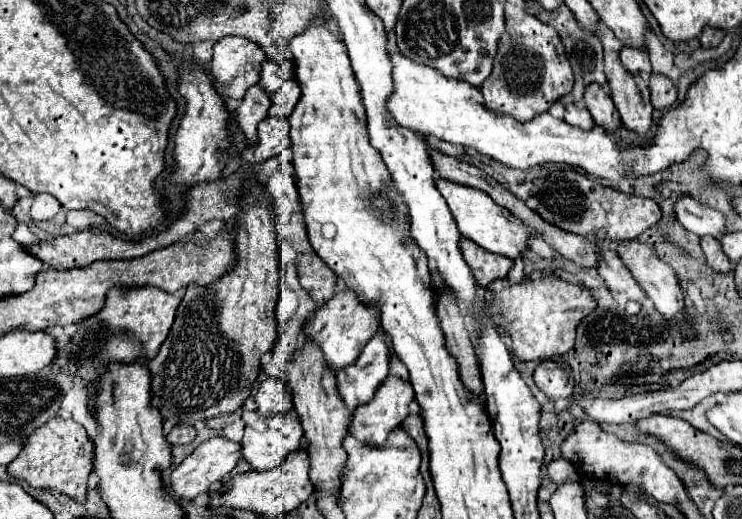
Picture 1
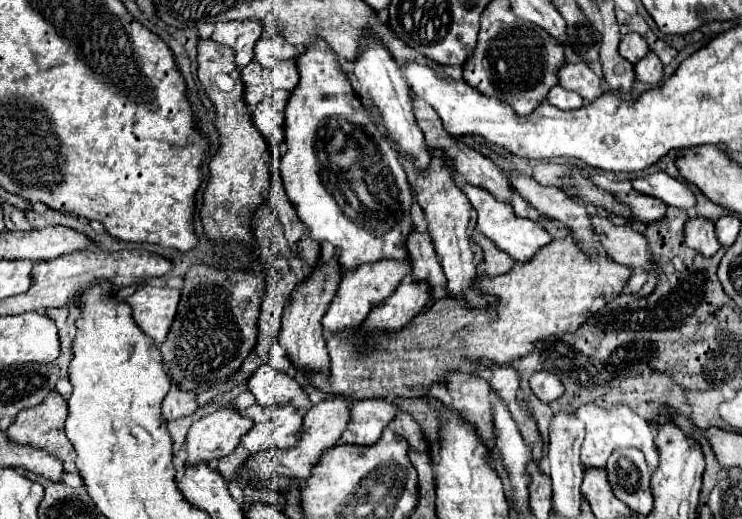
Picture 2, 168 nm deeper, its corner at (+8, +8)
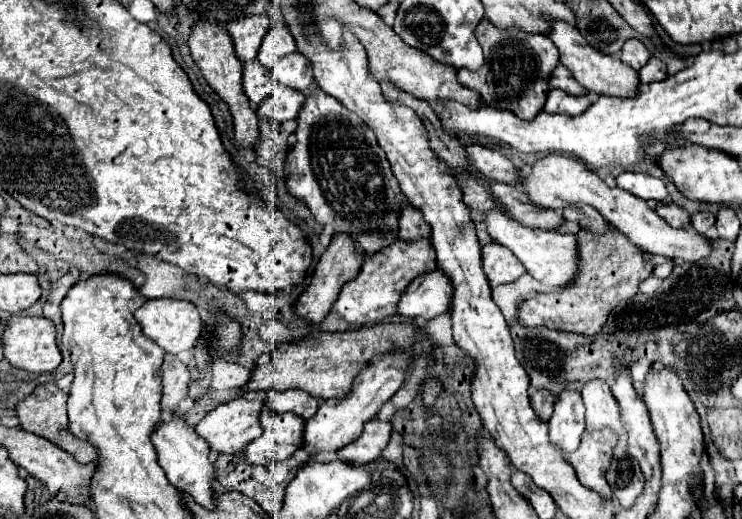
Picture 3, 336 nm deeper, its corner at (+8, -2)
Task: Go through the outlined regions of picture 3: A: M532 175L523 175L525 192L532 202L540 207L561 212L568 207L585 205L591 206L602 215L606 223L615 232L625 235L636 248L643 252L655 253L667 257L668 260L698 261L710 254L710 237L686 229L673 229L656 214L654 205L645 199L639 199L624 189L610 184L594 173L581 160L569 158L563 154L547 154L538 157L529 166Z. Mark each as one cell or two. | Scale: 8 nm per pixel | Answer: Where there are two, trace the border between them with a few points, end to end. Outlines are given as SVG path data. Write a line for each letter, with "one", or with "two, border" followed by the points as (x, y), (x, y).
A: one

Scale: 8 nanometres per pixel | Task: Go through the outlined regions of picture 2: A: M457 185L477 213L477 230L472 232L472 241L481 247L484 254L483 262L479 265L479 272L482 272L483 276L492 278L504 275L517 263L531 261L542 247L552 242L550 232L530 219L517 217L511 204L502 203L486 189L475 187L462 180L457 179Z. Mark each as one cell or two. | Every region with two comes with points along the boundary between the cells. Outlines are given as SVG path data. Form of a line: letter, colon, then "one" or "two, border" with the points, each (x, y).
A: two, border (477, 230), (497, 246), (517, 262)

